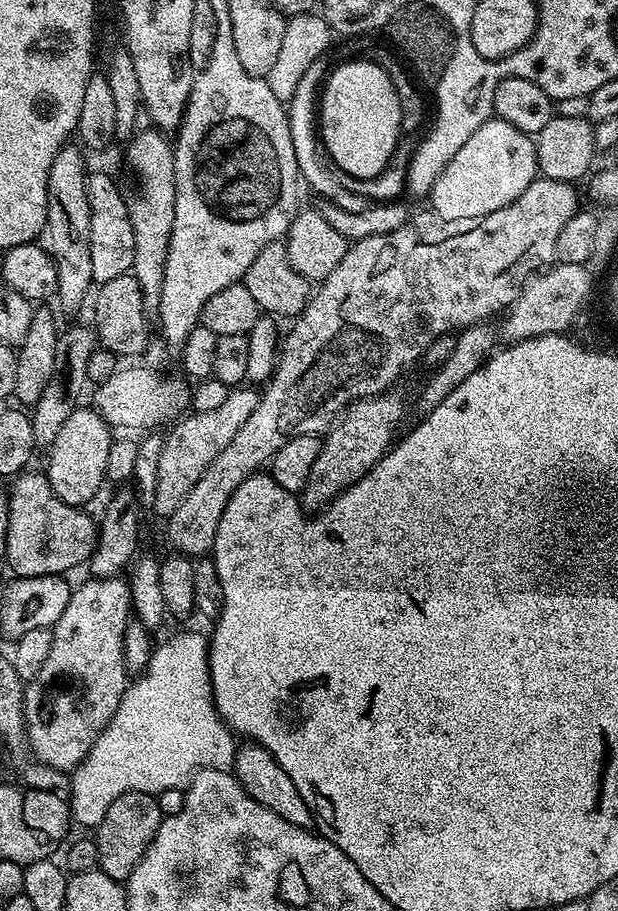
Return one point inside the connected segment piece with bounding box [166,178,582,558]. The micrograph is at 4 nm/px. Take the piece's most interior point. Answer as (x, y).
(390, 298)

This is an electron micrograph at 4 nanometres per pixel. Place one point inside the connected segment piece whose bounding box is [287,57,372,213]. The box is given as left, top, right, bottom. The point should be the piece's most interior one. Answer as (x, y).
(315, 167)

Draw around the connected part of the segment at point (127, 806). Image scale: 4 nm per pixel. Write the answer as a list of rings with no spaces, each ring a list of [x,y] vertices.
[[[127,792],[114,798],[114,802],[110,802],[110,806],[104,812],[102,822],[94,832],[94,839],[98,846],[98,858],[100,859],[99,871],[110,874],[110,878],[115,880],[127,881],[134,866],[138,866],[142,854],[146,854],[161,819],[162,813],[155,795]]]

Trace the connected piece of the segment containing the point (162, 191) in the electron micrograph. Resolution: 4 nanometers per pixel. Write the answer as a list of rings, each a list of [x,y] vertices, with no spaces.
[[[149,128],[137,131],[131,140],[126,156],[136,172],[140,186],[136,196],[128,200],[128,213],[134,227],[135,254],[132,273],[138,280],[148,310],[159,307],[162,282],[165,280],[166,254],[169,253],[170,234],[174,222],[173,145],[159,129]]]

